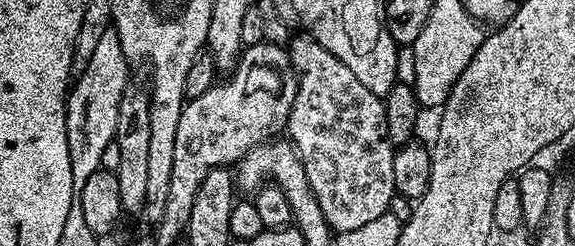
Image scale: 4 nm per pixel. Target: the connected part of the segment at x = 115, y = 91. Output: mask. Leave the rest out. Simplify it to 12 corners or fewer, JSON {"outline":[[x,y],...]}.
{"outline":[[103,32],[65,104],[80,192],[115,136],[131,63]]}

